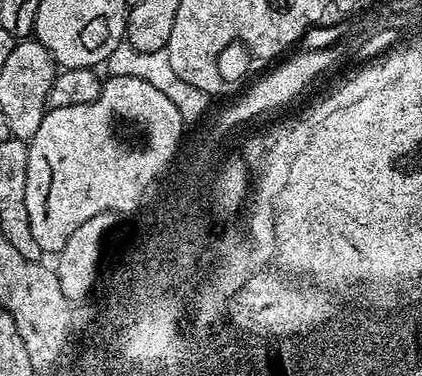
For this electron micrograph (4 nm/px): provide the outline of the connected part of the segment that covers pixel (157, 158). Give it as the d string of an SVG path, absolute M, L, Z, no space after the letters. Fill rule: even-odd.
M116 76L115 78L107 77L102 83L100 96L92 100L90 104L72 104L72 108L54 108L47 109L44 120L40 128L36 128L36 136L31 138L28 145L28 184L24 188L24 200L28 203L28 220L32 224L32 236L36 236L36 244L43 252L51 254L57 253L68 244L68 236L84 224L84 220L92 220L92 216L98 216L105 210L115 212L126 212L135 204L141 203L143 191L152 184L155 174L171 169L171 163L179 153L181 144L184 139L184 123L180 112L176 112L176 104L164 96L157 88L152 88L145 80L136 80L136 76Z

